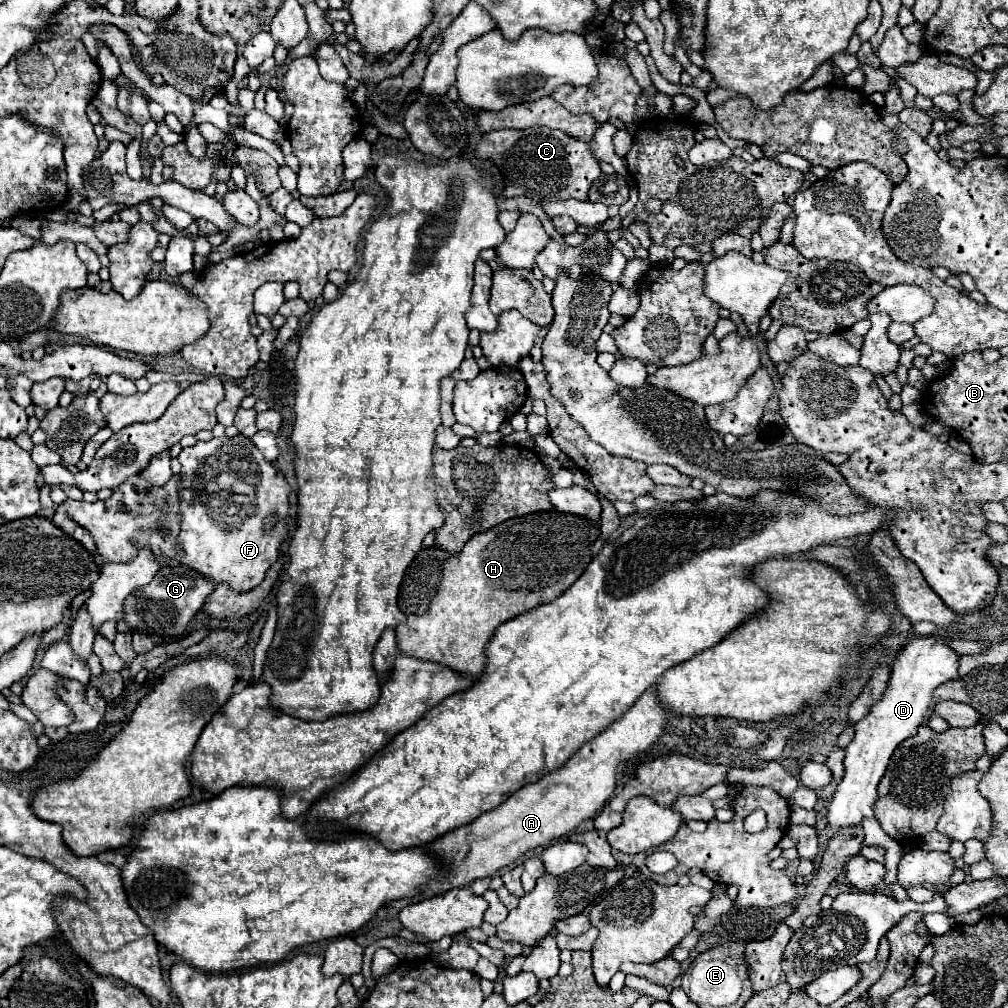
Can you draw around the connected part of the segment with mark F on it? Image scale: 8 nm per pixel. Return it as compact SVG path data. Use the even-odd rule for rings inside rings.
M243 434L235 438L221 436L209 442L197 442L193 448L183 448L181 462L181 534L179 542L185 550L183 564L197 570L205 578L215 582L229 582L233 590L251 590L263 578L265 572L279 558L279 548L289 534L289 484L285 476L263 460L259 448Z

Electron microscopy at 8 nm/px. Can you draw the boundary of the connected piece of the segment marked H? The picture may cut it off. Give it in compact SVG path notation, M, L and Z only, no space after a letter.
M549 510L511 518L491 530L479 532L471 536L459 554L447 554L437 546L423 548L407 568L401 582L399 608L407 620L395 628L399 650L421 660L445 664L467 676L481 674L485 668L485 646L493 632L517 614L561 596L589 566L593 544L599 536L599 524L589 518Z

